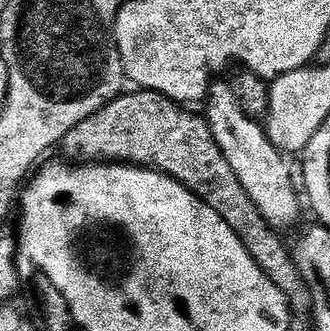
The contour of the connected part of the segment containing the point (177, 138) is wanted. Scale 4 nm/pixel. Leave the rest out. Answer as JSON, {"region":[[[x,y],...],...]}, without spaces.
{"region":[[[133,89],[119,94],[94,116],[86,116],[78,128],[66,132],[62,143],[63,157],[84,162],[122,162],[130,166],[142,166],[159,174],[178,180],[194,196],[198,196],[244,241],[246,252],[254,256],[258,268],[286,296],[289,307],[297,315],[312,313],[312,294],[300,267],[296,265],[293,251],[283,242],[281,235],[258,212],[254,200],[246,196],[246,188],[234,176],[214,132],[210,132],[207,117],[195,114],[195,109],[175,102],[153,90]]]}

